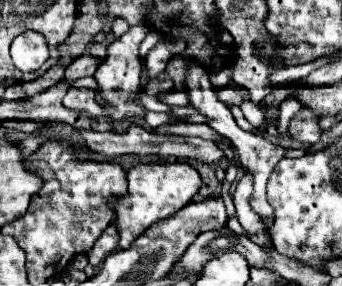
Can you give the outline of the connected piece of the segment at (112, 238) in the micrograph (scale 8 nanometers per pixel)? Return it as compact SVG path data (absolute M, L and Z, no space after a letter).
M111 223L111 225L103 231L103 235L95 241L93 249L87 253L89 263L91 263L93 267L99 267L99 265L103 263L103 259L117 249L117 245L119 245L119 233L117 233L115 223Z

